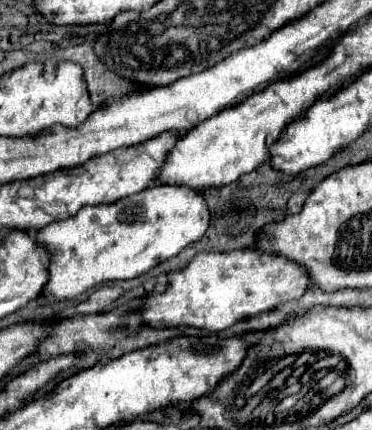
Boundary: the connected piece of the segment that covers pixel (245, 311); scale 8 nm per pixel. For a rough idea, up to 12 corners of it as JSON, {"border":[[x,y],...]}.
{"border":[[258,249],[198,253],[126,323],[222,331],[300,299]]}

